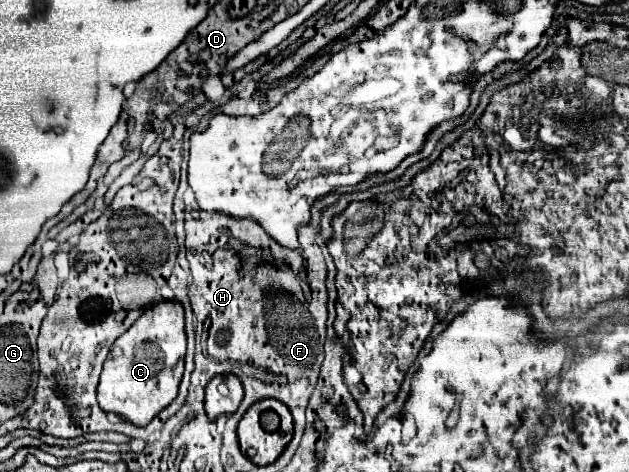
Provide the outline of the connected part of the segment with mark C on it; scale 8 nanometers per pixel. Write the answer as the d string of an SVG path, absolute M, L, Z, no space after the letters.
M160 302L148 308L126 334L122 334L100 374L98 404L104 412L114 412L134 426L146 426L158 412L162 412L176 396L184 374L186 332L184 308L178 302Z

